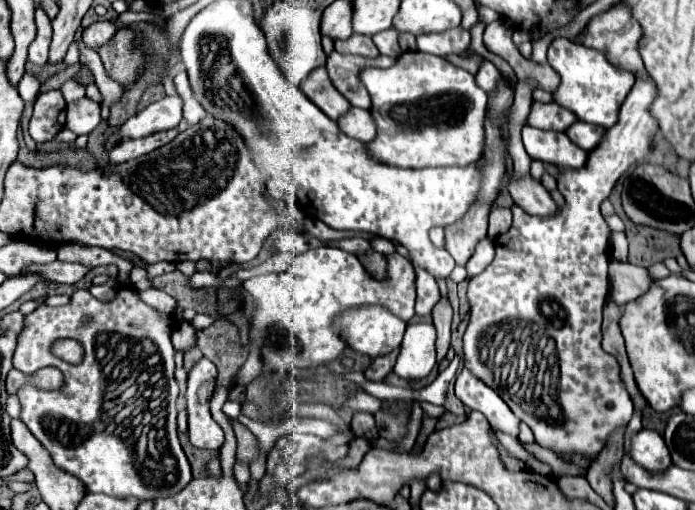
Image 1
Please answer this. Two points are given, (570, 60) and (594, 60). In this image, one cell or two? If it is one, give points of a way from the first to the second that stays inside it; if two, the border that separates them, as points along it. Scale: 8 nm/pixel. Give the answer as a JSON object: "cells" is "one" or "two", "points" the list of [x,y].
{"cells":"one","points":[[582,70]]}

